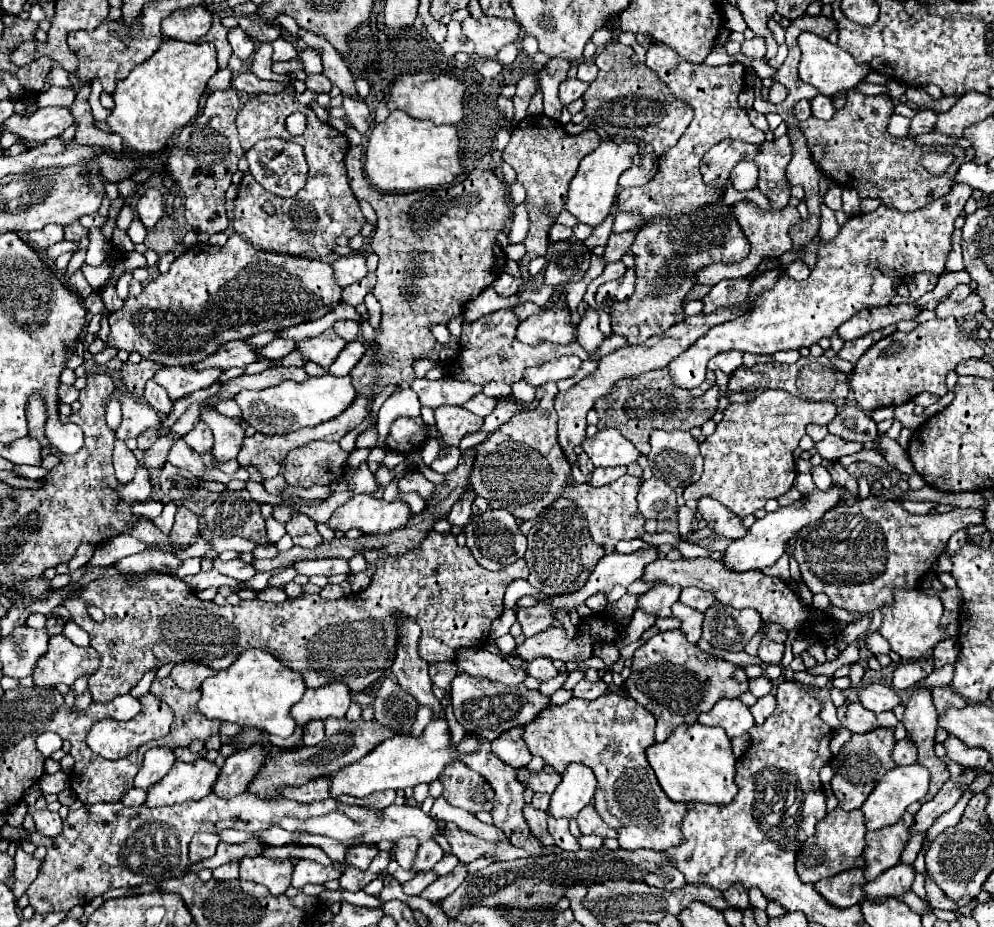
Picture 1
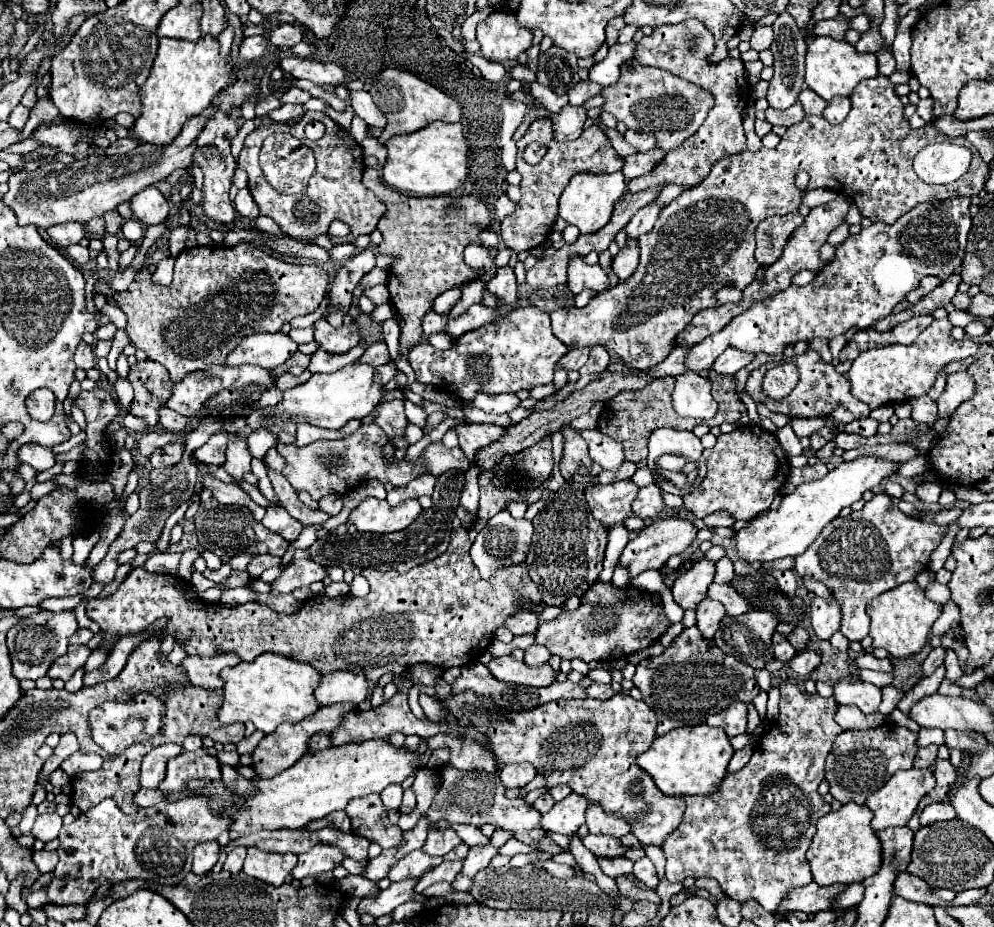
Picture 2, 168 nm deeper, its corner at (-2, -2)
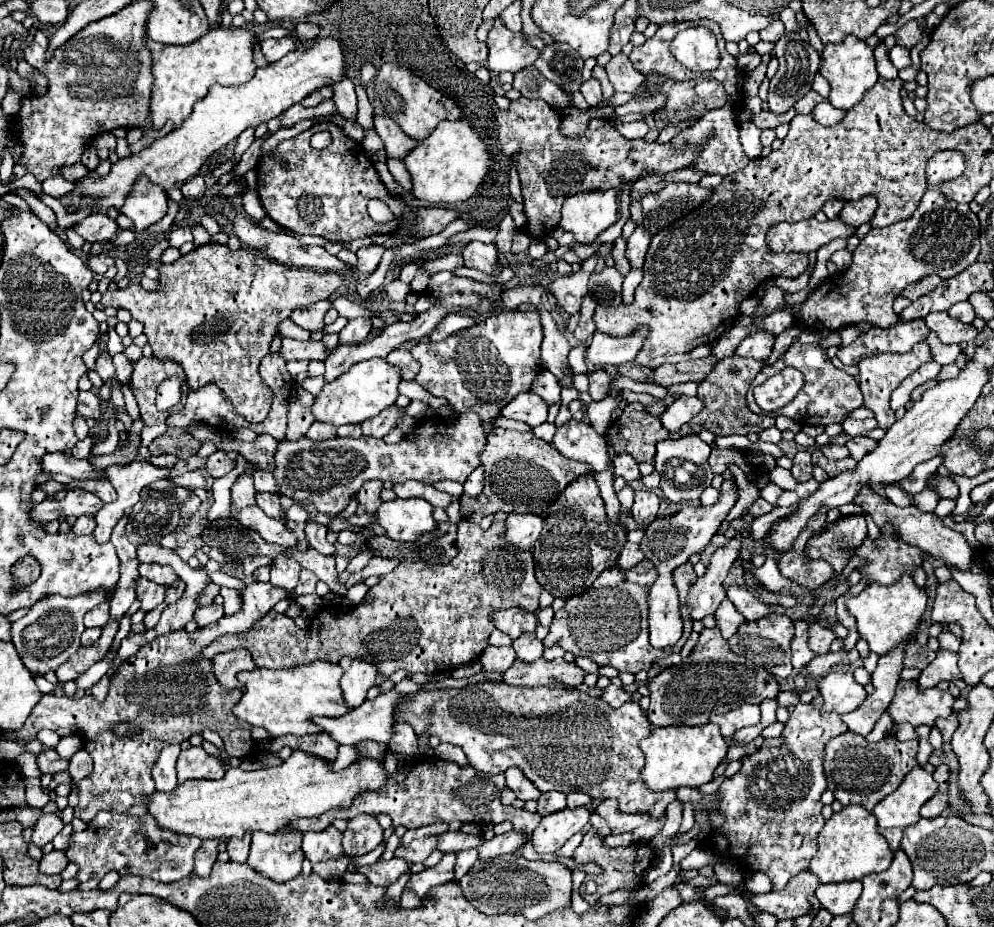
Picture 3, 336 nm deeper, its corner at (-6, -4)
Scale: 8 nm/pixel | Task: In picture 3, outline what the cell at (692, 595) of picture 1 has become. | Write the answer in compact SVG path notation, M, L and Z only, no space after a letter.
M731 586L727 588L727 598L735 604L735 608L749 620L761 620L771 614L771 606L761 602L751 590L741 588L741 586Z

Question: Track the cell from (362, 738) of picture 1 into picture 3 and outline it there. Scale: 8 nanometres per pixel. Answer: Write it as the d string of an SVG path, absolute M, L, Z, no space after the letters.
M469 682L461 688L411 694L411 700L399 706L397 720L411 724L417 736L429 732L431 736L439 736L441 742L463 748L469 764L483 774L501 774L509 766L517 766L541 792L585 792L595 800L617 798L621 812L647 812L655 820L663 816L667 804L675 798L675 792L651 792L641 780L645 756L639 748L639 740L651 734L651 724L643 716L641 706L633 700L613 710L601 698L591 698L589 694L575 692L563 684L527 688L509 686L505 682Z

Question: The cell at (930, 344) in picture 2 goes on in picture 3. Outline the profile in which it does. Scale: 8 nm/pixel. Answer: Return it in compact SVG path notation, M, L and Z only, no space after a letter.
M925 342L917 344L909 354L877 354L871 358L865 358L859 362L859 386L863 392L863 406L869 408L875 414L875 420L879 422L879 428L887 431L887 428L897 420L895 412L889 406L889 396L891 392L907 378L911 376L919 366L931 360L929 346Z

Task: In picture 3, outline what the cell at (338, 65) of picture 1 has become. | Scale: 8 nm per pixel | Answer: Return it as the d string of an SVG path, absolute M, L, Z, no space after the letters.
M375 116L375 132L379 134L379 138L385 144L387 158L403 160L407 156L407 152L411 152L411 148L415 148L419 144L417 140L411 140L391 118Z

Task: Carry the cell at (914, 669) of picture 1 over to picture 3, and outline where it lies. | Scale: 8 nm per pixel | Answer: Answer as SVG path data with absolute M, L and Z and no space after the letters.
M945 630L945 632L939 634L939 642L941 642L941 648L947 648L947 650L957 652L957 650L959 650L959 644L961 644L961 638L955 636L953 632Z

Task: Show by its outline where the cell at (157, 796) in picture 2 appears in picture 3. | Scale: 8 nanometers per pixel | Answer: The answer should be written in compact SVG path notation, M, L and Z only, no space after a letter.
M293 752L275 768L257 772L227 768L221 780L187 780L175 786L173 792L153 792L147 802L147 812L159 822L159 828L185 836L199 836L201 840L221 836L243 838L245 830L277 832L297 816L313 818L335 808L347 808L357 794L381 790L385 782L387 770L371 758L353 762L347 770L331 772L325 760L305 752Z

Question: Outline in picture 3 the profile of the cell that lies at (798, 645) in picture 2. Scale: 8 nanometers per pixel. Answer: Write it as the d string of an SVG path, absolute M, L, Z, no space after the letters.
M817 622L811 624L811 640L809 640L809 646L811 646L811 650L813 650L815 654L825 654L825 652L829 652L829 646L831 646L831 642L833 642L835 638L837 638L835 632L823 628L823 626L817 624Z

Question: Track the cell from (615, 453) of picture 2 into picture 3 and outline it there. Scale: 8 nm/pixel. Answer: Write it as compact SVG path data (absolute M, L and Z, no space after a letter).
M569 420L557 428L551 446L565 458L589 464L595 472L607 470L609 454L605 438L599 436L587 422Z

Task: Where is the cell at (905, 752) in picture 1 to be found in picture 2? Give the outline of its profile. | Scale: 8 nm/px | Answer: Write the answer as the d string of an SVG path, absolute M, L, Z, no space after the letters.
M925 746L919 748L919 754L915 756L915 768L929 768L937 758L937 746Z

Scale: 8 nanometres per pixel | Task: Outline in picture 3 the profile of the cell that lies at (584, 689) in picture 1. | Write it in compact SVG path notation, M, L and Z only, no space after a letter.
M609 684L605 690L603 690L603 696L601 696L611 708L619 708L621 704L625 704L625 702L629 702L633 696L627 692L627 690L623 690L623 686L613 686L613 684Z

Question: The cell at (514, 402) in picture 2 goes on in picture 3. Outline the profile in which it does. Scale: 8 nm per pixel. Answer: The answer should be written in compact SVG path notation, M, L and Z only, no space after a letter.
M523 392L511 404L507 404L501 414L505 418L527 422L529 426L539 426L547 420L547 410L549 404L541 396L537 396L535 392Z

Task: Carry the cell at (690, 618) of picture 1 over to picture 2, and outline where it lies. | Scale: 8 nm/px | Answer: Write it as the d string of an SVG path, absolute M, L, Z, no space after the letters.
M707 598L707 600L703 600L697 606L695 614L697 614L697 624L695 626L699 628L699 632L703 634L703 638L711 640L713 634L715 634L715 630L719 628L721 618L725 616L725 608L717 600L709 600Z

